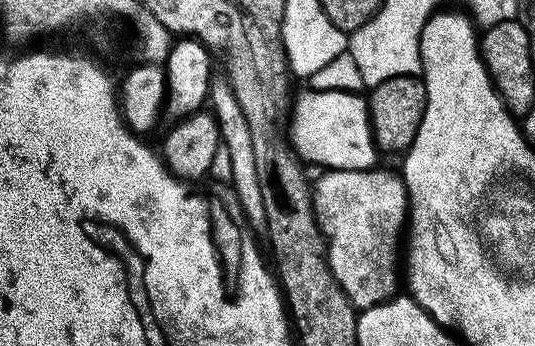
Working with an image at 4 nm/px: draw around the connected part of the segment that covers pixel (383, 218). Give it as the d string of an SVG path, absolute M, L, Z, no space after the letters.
M372 167L369 169L329 169L320 172L319 178L314 178L313 188L311 190L311 205L315 208L315 218L319 224L319 230L323 232L323 239L327 243L327 262L337 279L337 283L345 291L345 295L355 306L356 310L362 311L380 305L382 301L389 301L396 296L398 287L401 285L401 238L405 233L405 226L409 221L409 206L407 203L407 188L403 182L402 176L398 172L390 173L387 169Z

